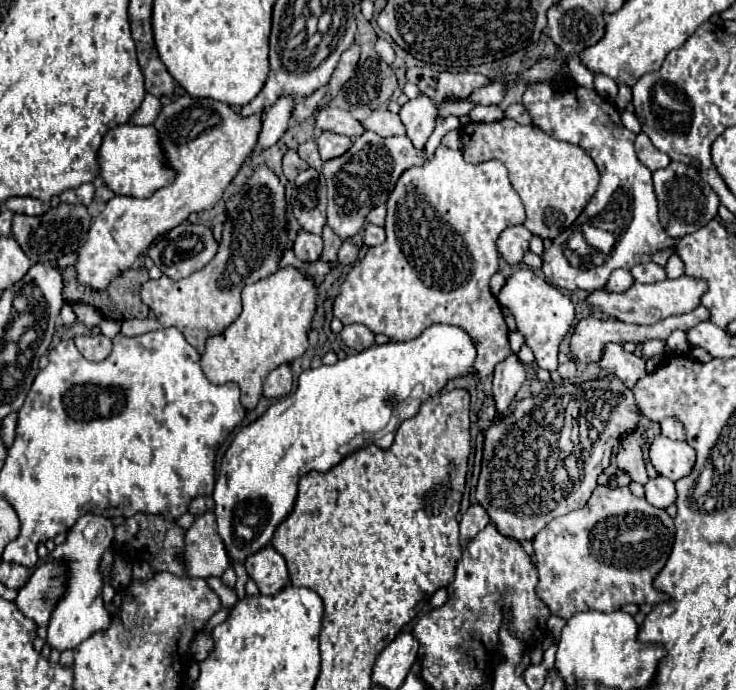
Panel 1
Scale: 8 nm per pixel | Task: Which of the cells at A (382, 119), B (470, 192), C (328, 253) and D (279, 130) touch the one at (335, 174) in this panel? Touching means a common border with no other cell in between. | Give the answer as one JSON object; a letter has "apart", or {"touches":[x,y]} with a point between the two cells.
{"A":{"touches":[384,136]},"B":{"touches":[398,179]},"C":{"touches":[334,231]},"D":"apart"}

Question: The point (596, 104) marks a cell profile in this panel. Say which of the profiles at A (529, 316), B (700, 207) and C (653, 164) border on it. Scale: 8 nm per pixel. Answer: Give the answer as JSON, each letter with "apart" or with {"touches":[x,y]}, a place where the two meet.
{"A":{"touches":[552,284]},"B":{"touches":[658,209]},"C":{"touches":[638,157]}}

